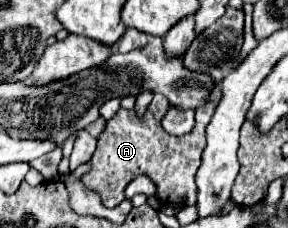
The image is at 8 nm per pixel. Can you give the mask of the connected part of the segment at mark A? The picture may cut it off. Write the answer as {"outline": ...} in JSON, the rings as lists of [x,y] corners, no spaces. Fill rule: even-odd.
{"outline":[[[215,86],[213,92],[209,92],[209,100],[201,104],[195,112],[195,128],[185,136],[169,136],[163,126],[161,118],[167,110],[167,100],[163,96],[153,96],[153,102],[149,104],[147,112],[139,116],[135,110],[119,108],[119,112],[107,122],[105,130],[97,138],[97,150],[87,162],[91,170],[81,176],[81,182],[97,192],[107,208],[115,208],[123,202],[125,186],[137,178],[139,174],[147,174],[157,184],[157,198],[163,204],[181,204],[191,206],[195,204],[195,188],[193,178],[197,168],[201,166],[201,152],[205,148],[205,128],[221,102],[221,88]]]}

